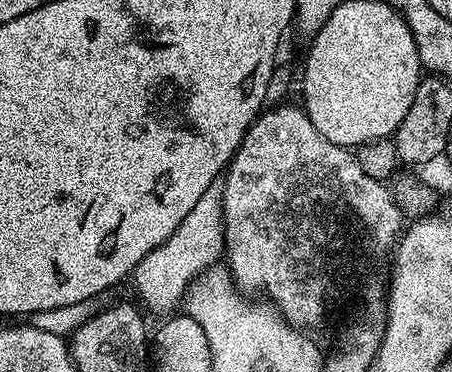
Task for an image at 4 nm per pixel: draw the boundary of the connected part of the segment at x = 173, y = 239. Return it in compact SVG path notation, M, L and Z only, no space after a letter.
M221 181L213 182L196 200L196 204L180 220L180 228L168 236L164 244L160 244L136 264L132 275L132 283L138 289L138 294L142 297L141 305L147 311L154 314L170 316L183 305L186 293L190 291L190 285L211 266L219 265L223 261L226 252L226 225L224 224L224 208L222 207L222 197L224 188Z

